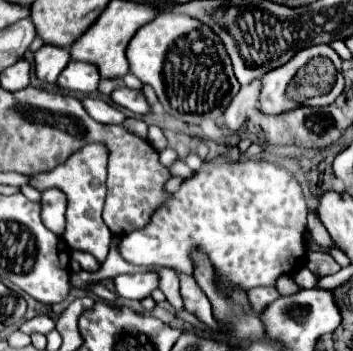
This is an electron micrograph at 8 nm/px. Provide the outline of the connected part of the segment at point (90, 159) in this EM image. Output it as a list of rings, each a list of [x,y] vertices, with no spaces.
[[[88,143],[80,151],[76,151],[72,157],[68,157],[66,163],[58,165],[54,171],[32,175],[32,185],[36,189],[60,189],[66,195],[68,207],[66,207],[66,231],[64,241],[68,247],[84,251],[94,255],[104,255],[110,245],[110,229],[102,221],[102,207],[106,197],[106,161],[108,161],[108,149],[100,143]]]

